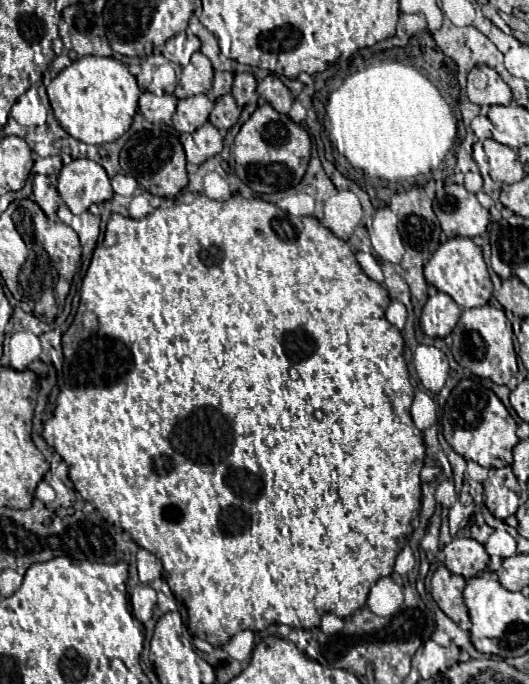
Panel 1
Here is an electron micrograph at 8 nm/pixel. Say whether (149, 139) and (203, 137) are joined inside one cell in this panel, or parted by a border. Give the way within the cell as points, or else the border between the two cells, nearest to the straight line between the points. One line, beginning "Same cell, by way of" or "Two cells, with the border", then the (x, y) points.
Two cells, with the border (180, 134), (181, 143), (183, 144), (187, 163), (189, 166)

